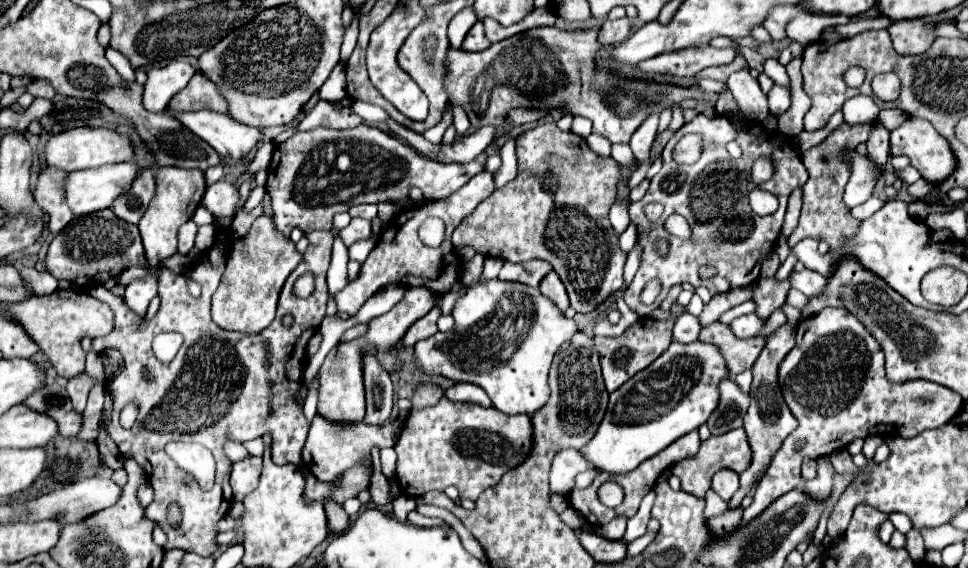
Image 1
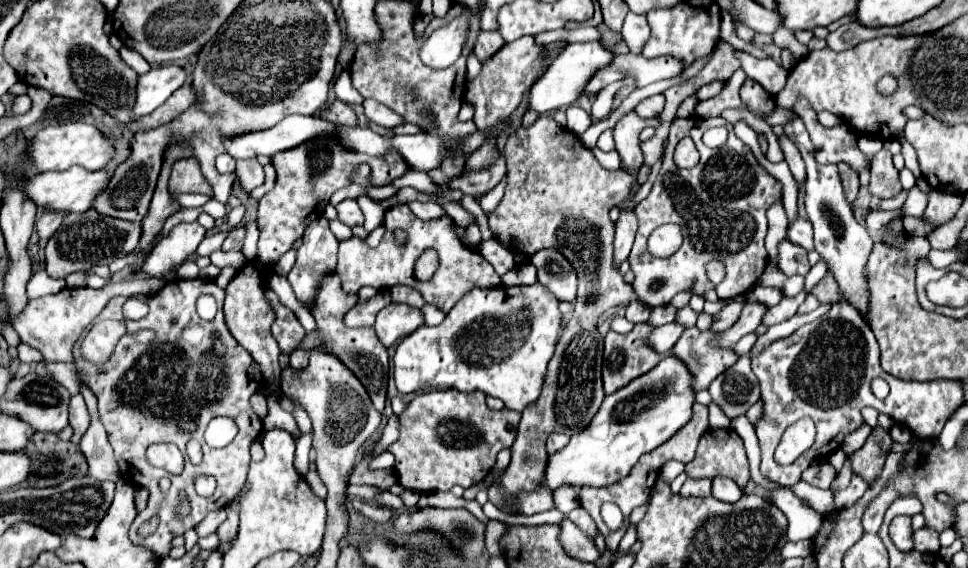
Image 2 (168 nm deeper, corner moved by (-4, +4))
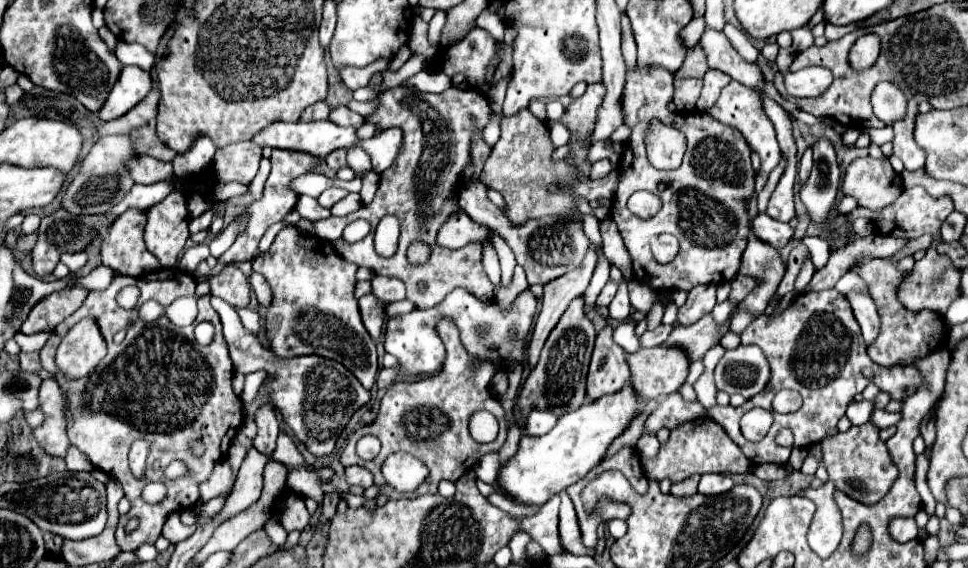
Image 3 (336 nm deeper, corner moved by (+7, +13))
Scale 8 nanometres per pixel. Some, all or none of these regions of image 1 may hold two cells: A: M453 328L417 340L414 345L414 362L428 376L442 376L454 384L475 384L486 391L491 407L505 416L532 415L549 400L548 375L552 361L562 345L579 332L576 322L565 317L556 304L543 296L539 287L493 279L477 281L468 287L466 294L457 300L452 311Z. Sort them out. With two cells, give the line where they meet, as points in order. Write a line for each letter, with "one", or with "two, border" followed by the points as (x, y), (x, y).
A: one

